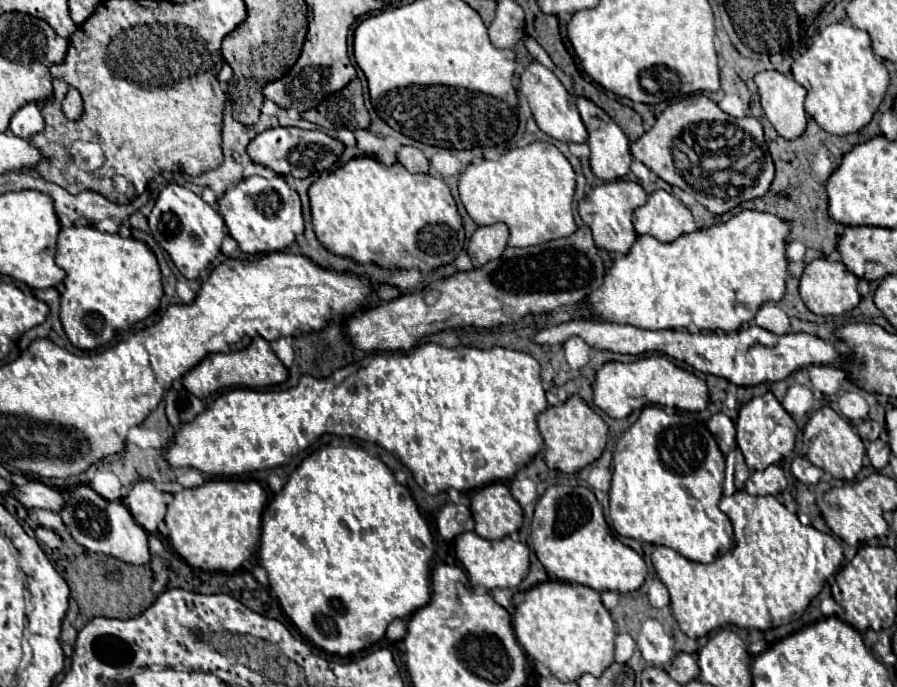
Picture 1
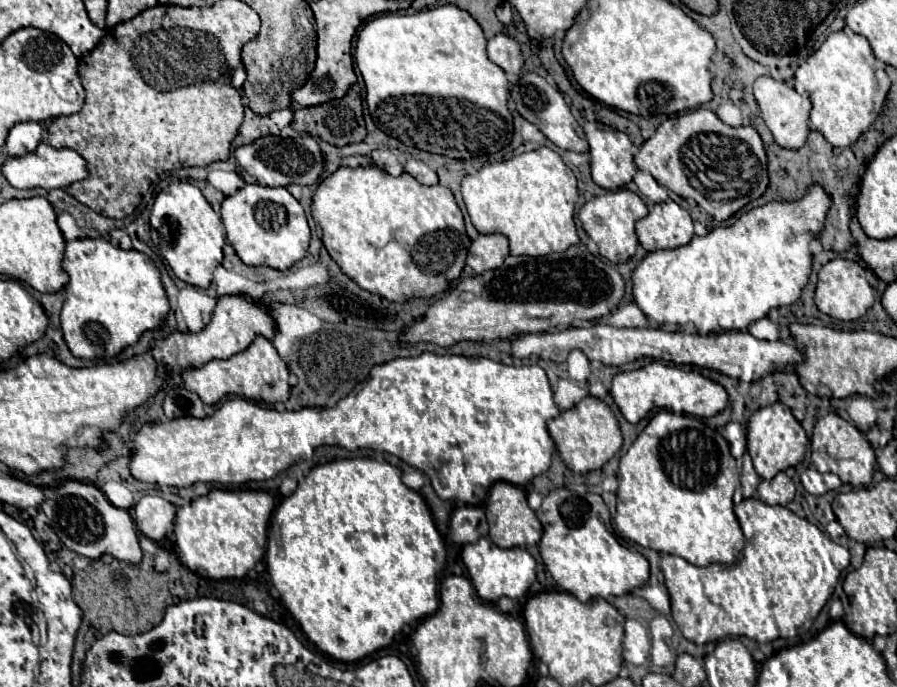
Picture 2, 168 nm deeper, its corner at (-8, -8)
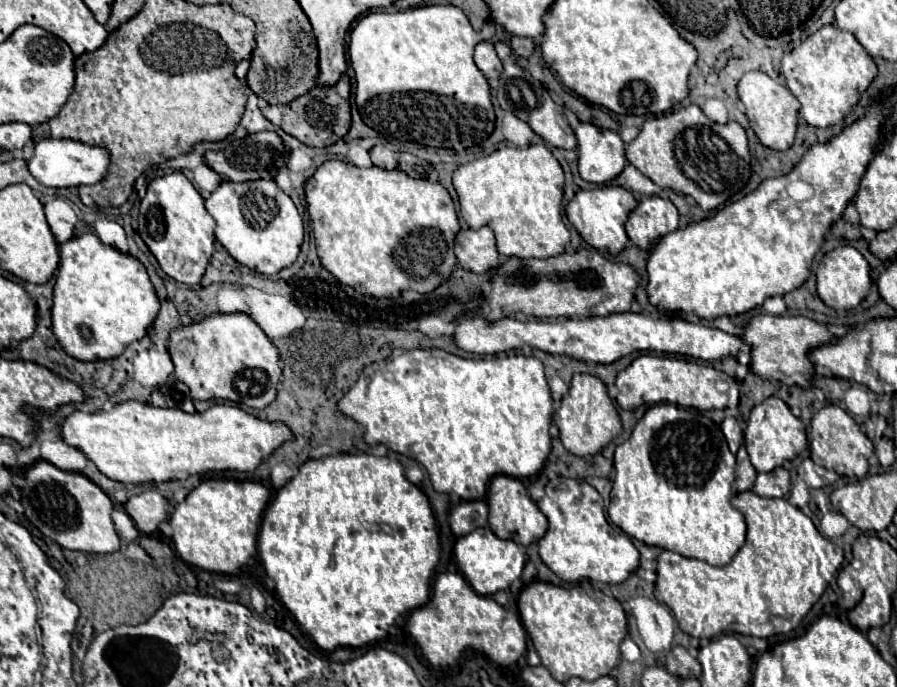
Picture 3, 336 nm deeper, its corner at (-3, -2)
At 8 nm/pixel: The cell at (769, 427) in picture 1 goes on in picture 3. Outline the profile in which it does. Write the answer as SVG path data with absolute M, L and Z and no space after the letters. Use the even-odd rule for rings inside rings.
M771 396L751 410L745 428L745 448L757 472L771 472L773 468L783 466L785 460L793 460L799 452L807 448L805 424L791 414L789 406L781 398Z

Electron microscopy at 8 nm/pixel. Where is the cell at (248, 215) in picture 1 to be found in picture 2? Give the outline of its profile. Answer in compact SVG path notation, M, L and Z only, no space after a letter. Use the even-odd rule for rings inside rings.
M248 184L234 196L224 198L220 218L226 228L226 238L234 246L238 258L248 266L268 266L288 270L306 256L310 228L298 200L286 188Z

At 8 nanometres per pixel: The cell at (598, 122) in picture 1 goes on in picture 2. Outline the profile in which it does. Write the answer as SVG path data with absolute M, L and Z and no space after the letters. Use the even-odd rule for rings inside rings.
M586 122L584 134L590 144L592 180L606 190L626 186L638 170L634 164L634 144L630 138L624 132L600 122Z

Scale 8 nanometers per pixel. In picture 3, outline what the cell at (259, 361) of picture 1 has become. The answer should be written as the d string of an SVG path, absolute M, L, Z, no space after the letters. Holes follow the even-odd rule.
M213 314L193 326L171 332L169 354L175 364L175 378L185 382L193 400L223 398L251 408L265 408L277 396L281 378L279 352L247 314ZM251 370L251 390L235 390L237 376Z

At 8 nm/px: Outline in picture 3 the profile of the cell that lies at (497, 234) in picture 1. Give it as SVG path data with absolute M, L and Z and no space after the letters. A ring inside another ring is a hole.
M483 226L479 230L465 230L457 234L455 254L459 264L471 272L487 272L499 266L499 252L495 246L493 230Z

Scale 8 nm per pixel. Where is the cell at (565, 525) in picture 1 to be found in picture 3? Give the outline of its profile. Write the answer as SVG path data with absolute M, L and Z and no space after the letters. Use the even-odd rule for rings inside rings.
M569 478L549 482L545 486L545 496L537 500L537 508L549 520L549 530L539 540L539 556L561 580L579 582L587 578L605 584L621 584L639 568L639 550L625 534L609 526L603 512L603 498L587 482Z

